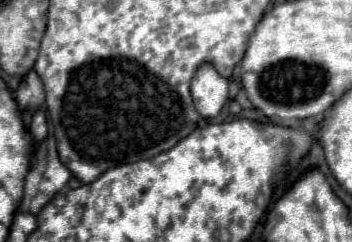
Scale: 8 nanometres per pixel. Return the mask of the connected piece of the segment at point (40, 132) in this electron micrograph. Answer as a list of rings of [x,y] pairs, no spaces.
[[[38,108],[34,114],[32,114],[32,122],[30,122],[30,132],[34,134],[36,142],[44,140],[46,138],[46,132],[48,132],[48,126],[46,126],[46,112],[42,108]]]

